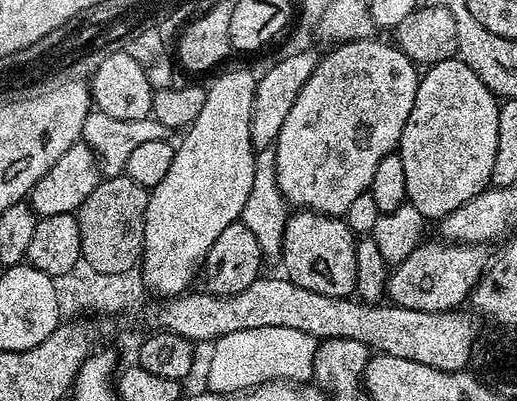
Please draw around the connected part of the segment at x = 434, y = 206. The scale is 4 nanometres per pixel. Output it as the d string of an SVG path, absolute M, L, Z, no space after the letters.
M458 59L432 65L420 76L413 111L409 111L397 152L401 163L405 163L408 202L425 219L447 217L488 188L493 163L497 159L499 106L495 94L489 92L479 76Z

